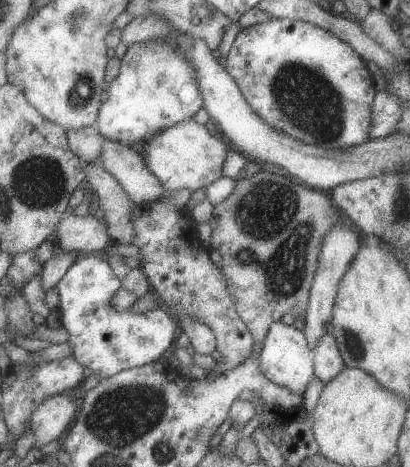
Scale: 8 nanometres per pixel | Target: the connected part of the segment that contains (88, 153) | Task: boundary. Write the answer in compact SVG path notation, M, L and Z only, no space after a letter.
M95 126L64 131L69 149L82 164L91 164L99 158L104 138L96 132Z

